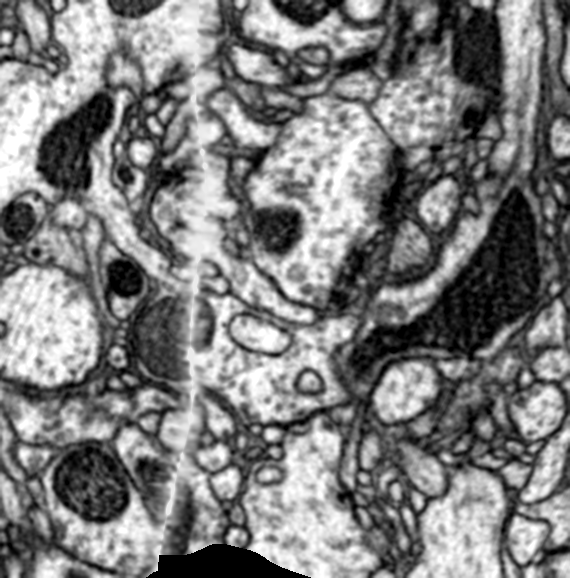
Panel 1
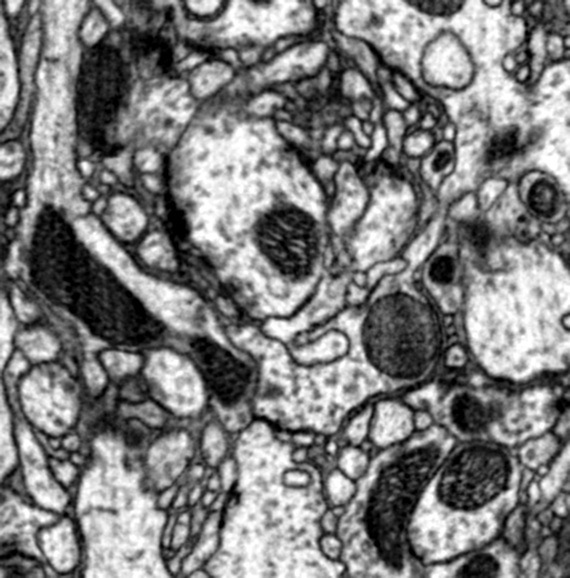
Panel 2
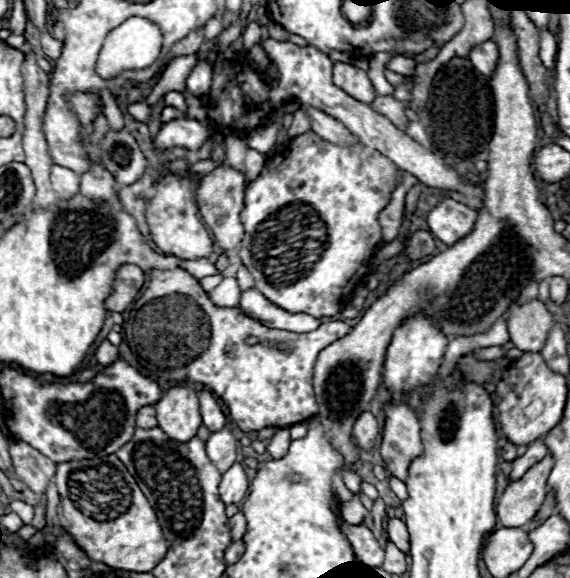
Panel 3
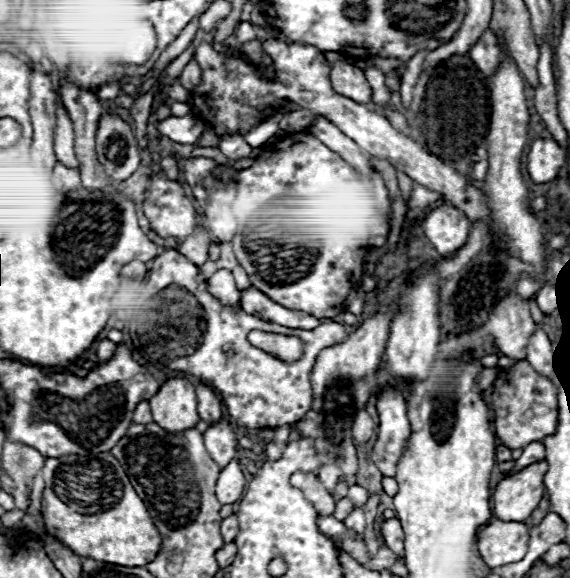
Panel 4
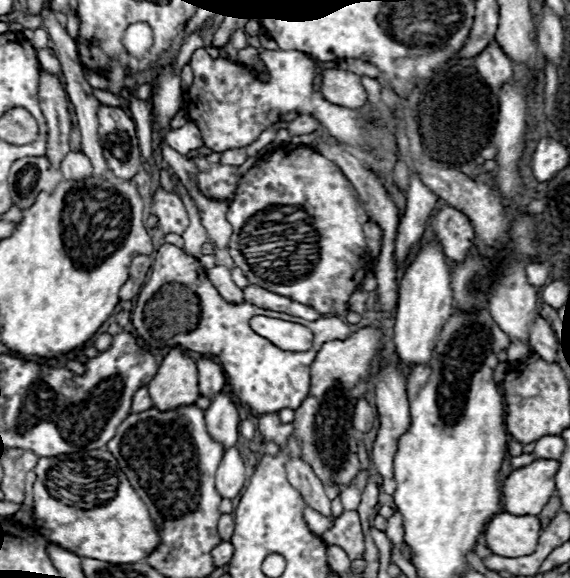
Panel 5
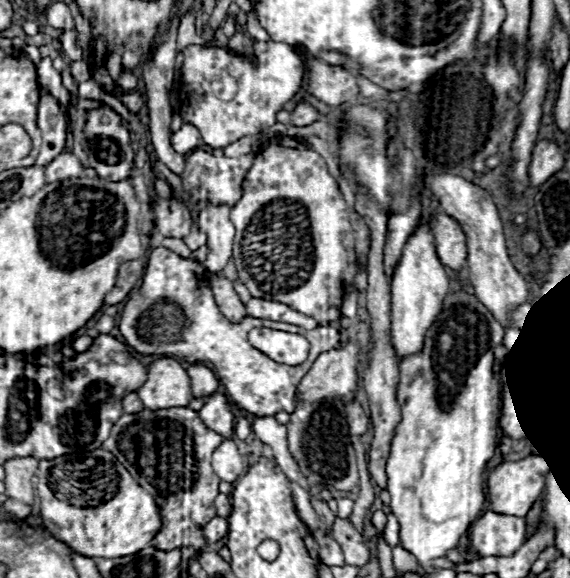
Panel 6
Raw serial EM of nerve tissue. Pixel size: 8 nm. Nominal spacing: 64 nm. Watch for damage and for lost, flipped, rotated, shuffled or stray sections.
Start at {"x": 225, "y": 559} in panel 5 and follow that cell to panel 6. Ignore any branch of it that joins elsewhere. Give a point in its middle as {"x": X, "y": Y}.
{"x": 217, "y": 529}

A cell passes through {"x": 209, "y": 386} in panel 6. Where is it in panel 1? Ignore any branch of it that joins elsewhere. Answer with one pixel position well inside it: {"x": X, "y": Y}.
{"x": 222, "y": 425}

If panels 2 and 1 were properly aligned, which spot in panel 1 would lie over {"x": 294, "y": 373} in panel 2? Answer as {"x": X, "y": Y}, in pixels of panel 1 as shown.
{"x": 286, "y": 360}

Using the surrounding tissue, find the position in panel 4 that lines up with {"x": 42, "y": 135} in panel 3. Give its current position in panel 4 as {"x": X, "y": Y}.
{"x": 47, "y": 139}

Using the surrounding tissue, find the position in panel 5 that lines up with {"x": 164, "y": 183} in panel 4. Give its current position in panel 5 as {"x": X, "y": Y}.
{"x": 166, "y": 188}

